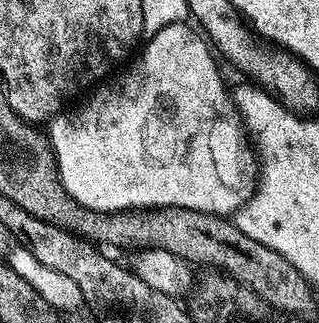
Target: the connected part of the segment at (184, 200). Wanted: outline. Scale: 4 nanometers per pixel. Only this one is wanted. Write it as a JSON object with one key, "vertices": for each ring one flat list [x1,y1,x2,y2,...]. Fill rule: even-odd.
{"vertices":[[186,22,169,24,168,27,162,28,160,32,156,32,155,35,148,38,141,50,137,55,138,62,131,61,125,67,127,70,119,78,111,77,109,80,103,81,89,95,91,98,79,110,72,111,73,109,71,109,69,112,59,114,57,118,50,119,48,137,50,146,54,150,54,156,58,159,58,174,62,179,62,186,82,206,99,210,105,214,135,208,161,208,163,206,175,206,181,210,195,210,205,214,221,214,223,216,237,214,239,207,254,194,254,187,258,184,259,169,255,151,252,149,252,143,243,127,242,118,238,115,238,109,234,106,231,91,228,86,226,90,226,82,222,79,217,64,214,63,215,51,209,41,193,25]]}

